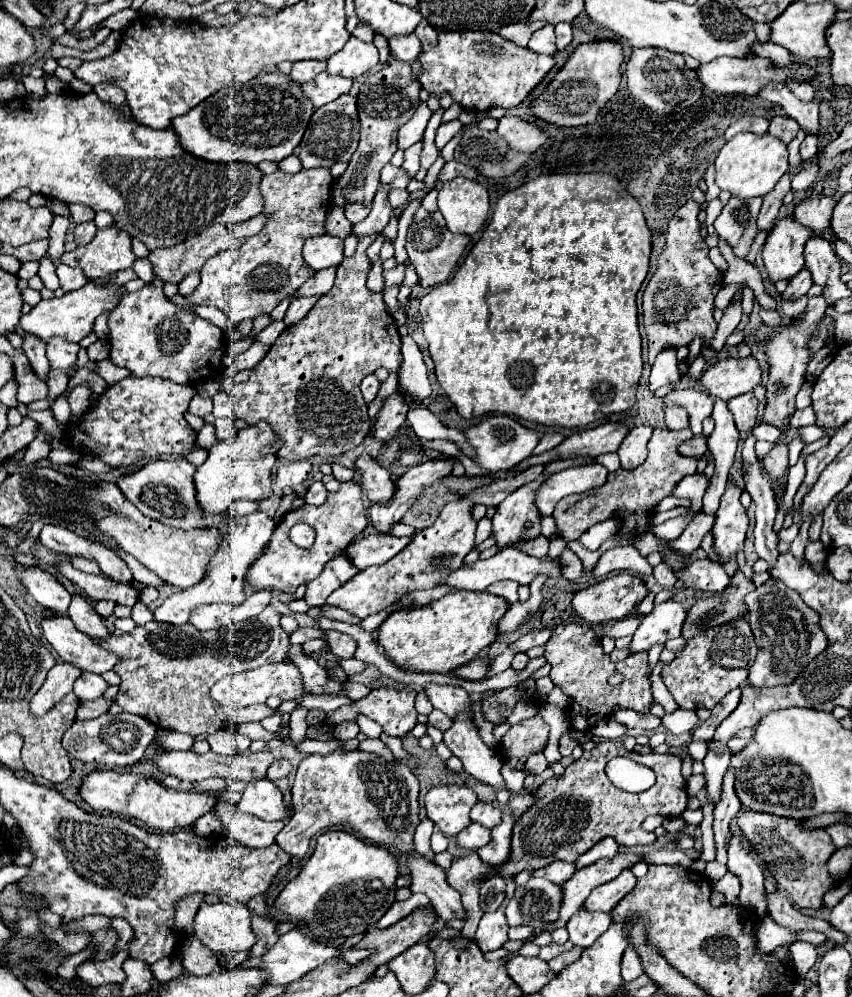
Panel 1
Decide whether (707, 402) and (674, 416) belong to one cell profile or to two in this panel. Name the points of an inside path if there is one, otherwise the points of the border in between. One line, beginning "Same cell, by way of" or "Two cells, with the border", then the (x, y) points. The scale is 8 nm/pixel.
Two cells, with the border (664, 408), (667, 408), (667, 406), (683, 405), (683, 408), (685, 408), (687, 414), (689, 415), (689, 427)

